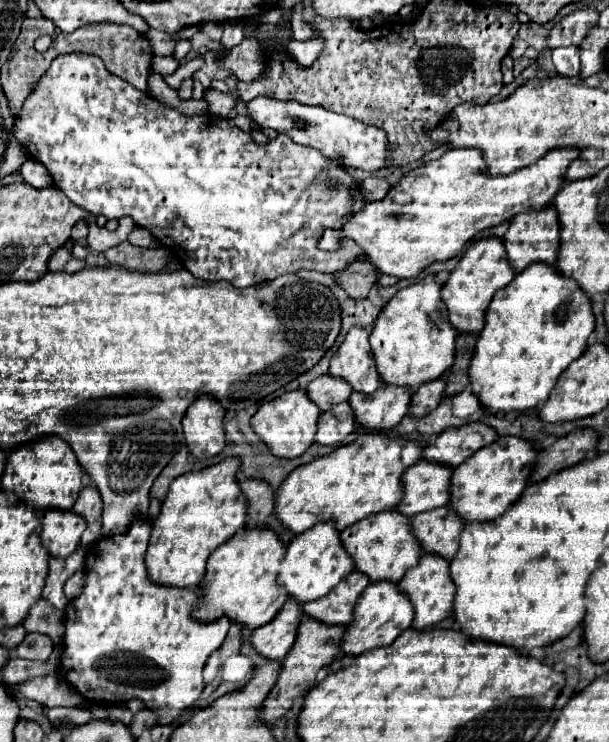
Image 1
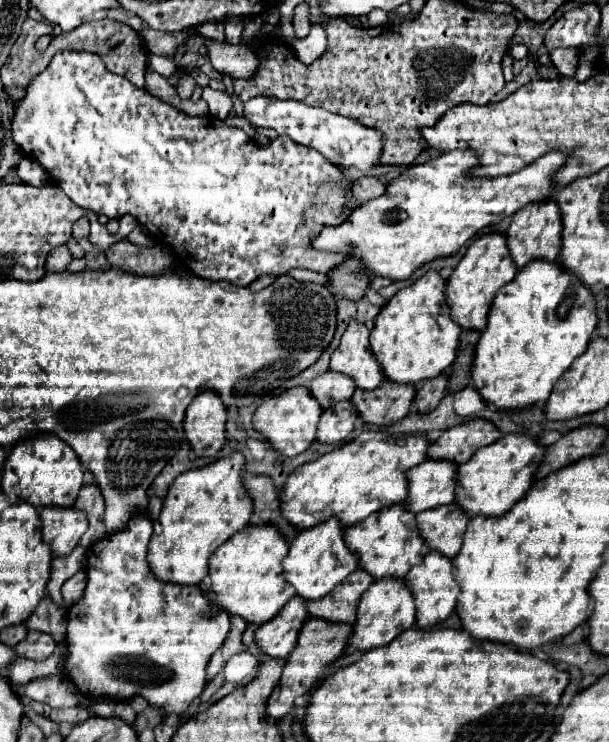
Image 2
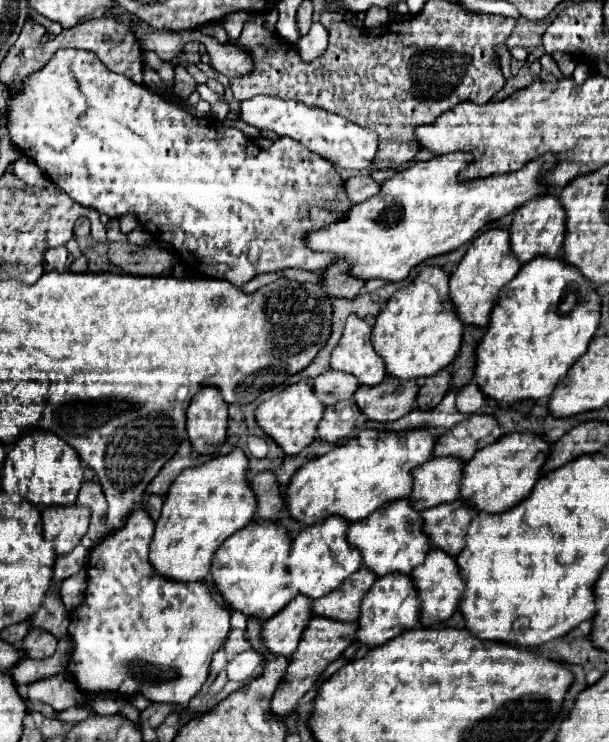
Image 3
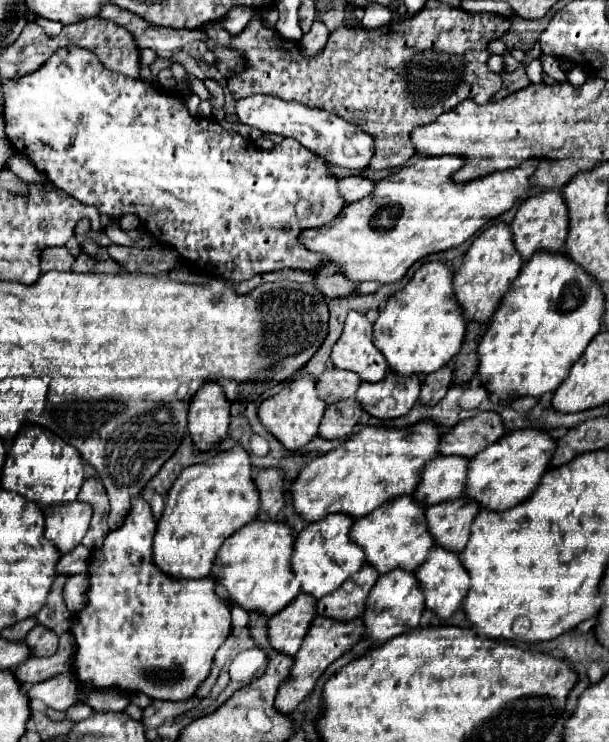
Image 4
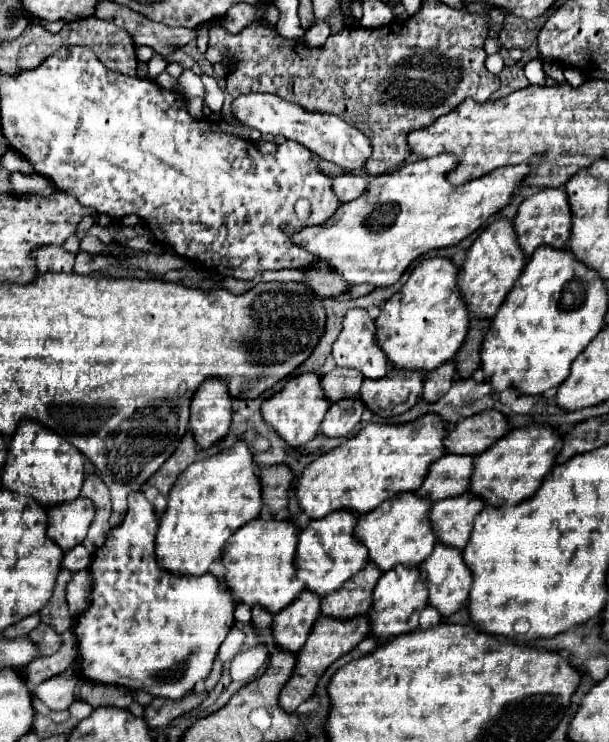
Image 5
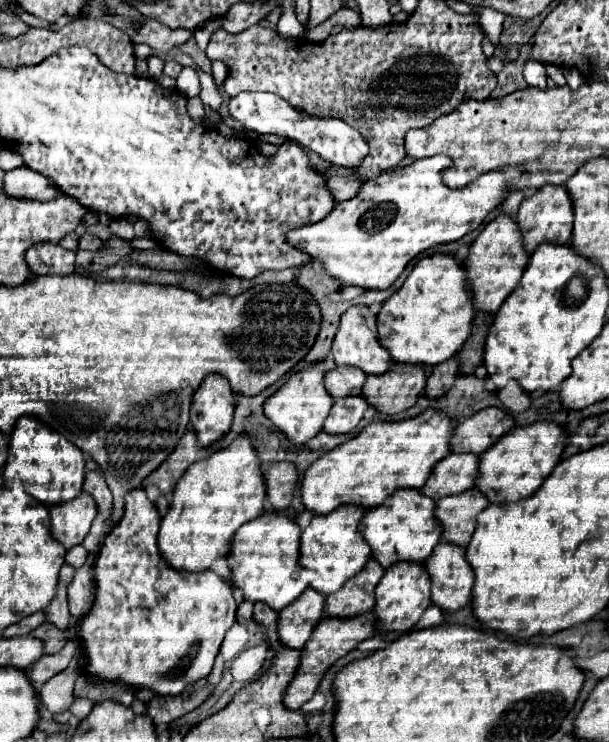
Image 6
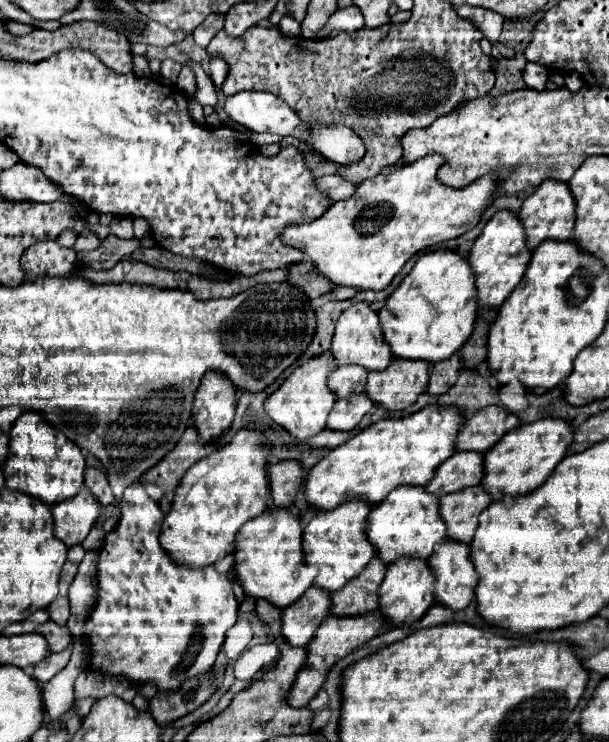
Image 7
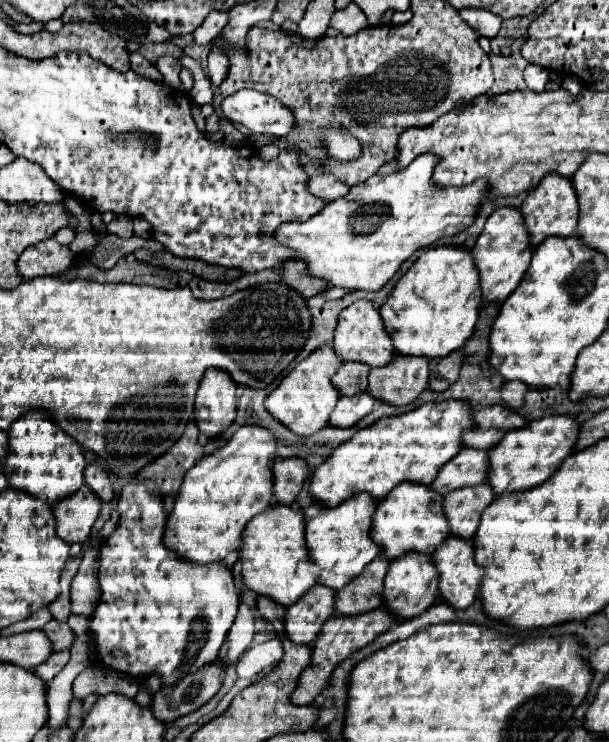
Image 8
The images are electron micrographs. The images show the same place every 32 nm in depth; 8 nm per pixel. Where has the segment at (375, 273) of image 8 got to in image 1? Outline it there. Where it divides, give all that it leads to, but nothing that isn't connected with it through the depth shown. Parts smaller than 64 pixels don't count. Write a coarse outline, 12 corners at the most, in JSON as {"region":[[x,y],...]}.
{"region":[[574,148],[508,176],[448,150],[366,202],[320,250],[354,240],[412,278],[480,230],[544,208]]}

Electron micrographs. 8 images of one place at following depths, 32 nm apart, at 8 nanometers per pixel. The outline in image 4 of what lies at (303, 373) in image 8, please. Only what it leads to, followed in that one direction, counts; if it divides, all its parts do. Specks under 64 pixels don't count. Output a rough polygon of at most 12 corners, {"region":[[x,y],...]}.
{"region":[[314,376],[286,382],[258,408],[288,448],[316,434],[328,404]]}

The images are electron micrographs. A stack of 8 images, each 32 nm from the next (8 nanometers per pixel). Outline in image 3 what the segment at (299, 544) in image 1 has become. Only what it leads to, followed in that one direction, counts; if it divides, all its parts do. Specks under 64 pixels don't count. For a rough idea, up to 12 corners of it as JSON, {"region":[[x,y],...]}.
{"region":[[350,522],[304,526],[288,556],[288,584],[322,598],[362,566]]}

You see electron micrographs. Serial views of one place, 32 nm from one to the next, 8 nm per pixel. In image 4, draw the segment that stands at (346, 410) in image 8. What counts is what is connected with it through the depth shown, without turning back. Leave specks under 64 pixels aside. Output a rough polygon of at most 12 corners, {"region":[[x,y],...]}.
{"region":[[328,406],[320,422],[320,436],[334,440],[352,434],[362,408],[344,418],[338,406]]}

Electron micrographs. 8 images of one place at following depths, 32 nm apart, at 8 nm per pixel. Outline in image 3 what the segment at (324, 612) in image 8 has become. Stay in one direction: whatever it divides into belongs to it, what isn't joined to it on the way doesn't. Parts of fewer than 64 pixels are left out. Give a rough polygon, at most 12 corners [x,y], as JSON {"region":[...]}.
{"region":[[298,594],[264,622],[270,652],[292,656],[312,618],[312,598]]}

